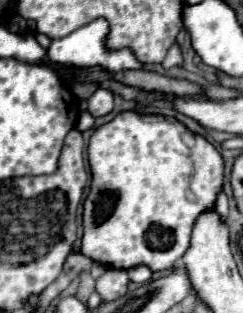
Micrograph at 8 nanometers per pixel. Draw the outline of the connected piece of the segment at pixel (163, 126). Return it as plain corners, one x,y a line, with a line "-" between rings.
129,110
93,130
87,154
93,178
83,204
81,254
117,270
129,270
139,264
149,266
153,272
171,270
187,252
197,218
215,208
217,194
223,190
223,158
217,148
203,136
189,132
177,118

